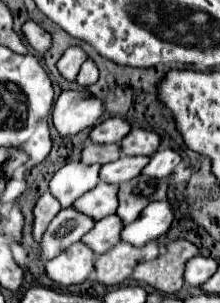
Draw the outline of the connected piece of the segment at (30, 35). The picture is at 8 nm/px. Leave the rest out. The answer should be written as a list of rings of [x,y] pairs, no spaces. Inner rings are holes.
[[[28,20],[24,26],[22,26],[22,32],[24,32],[24,36],[28,38],[28,42],[30,42],[30,46],[38,52],[38,54],[46,54],[48,52],[48,48],[52,46],[52,38],[50,38],[50,34],[46,32],[46,30],[42,30],[36,22],[32,22],[32,20]]]

